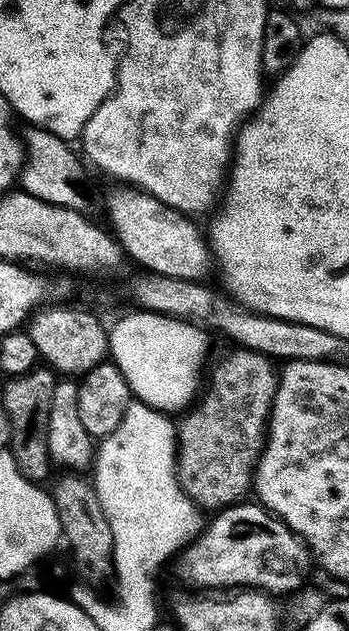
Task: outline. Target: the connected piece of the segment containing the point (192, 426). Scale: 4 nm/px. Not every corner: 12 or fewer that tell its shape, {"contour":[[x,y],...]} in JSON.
{"contour":[[231,347],[176,428],[190,499],[244,500],[279,373]]}

